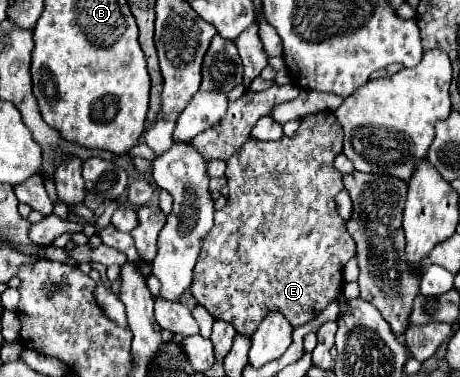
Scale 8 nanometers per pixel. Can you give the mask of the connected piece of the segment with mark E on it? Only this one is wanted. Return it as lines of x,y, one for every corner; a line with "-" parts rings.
318,112
304,116
292,138
284,136
276,142
250,138
228,160
228,206
216,212
214,228
204,238
204,250
194,266
192,294
214,318
230,322
238,334
254,334
272,310
284,312
292,326
306,324
340,294
344,264
356,254
356,244
334,202
336,194
344,190
342,172
334,168
334,158
342,152
342,138
342,126
334,114

